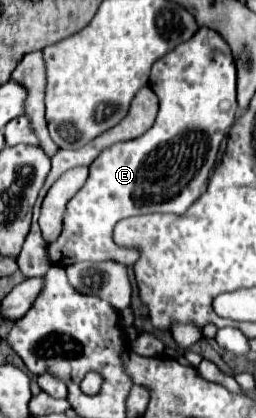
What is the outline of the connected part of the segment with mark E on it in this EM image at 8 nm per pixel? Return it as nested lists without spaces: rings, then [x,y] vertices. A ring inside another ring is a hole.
[[[201,26],[193,38],[179,44],[175,50],[159,58],[151,68],[149,86],[159,96],[159,114],[143,136],[137,140],[117,142],[111,148],[105,148],[89,166],[89,178],[83,188],[67,202],[65,216],[61,222],[59,238],[47,246],[49,260],[55,266],[69,266],[75,262],[105,262],[113,260],[125,266],[131,266],[137,260],[137,252],[131,248],[119,248],[113,242],[113,228],[119,220],[139,214],[153,212],[171,212],[183,214],[205,190],[211,168],[215,166],[219,146],[229,134],[229,128],[237,116],[235,100],[237,68],[229,44],[215,30]]]

